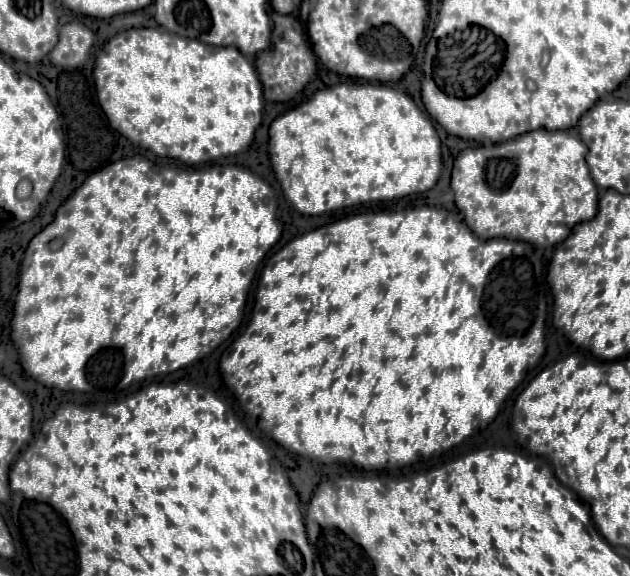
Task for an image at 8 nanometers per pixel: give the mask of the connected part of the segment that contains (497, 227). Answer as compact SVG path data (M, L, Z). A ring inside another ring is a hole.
M533 131L525 133L513 141L487 145L487 147L469 147L459 153L453 165L451 189L455 193L455 205L465 215L469 229L487 239L511 239L527 241L535 247L555 247L565 241L579 223L591 221L597 215L599 193L589 175L585 161L587 149L585 143L568 131Z

